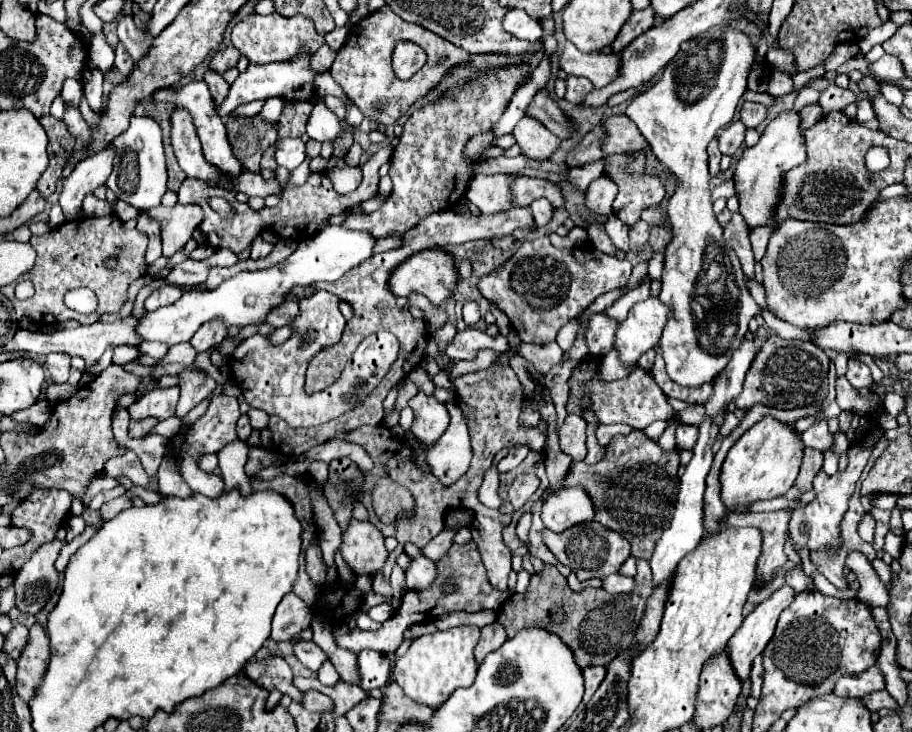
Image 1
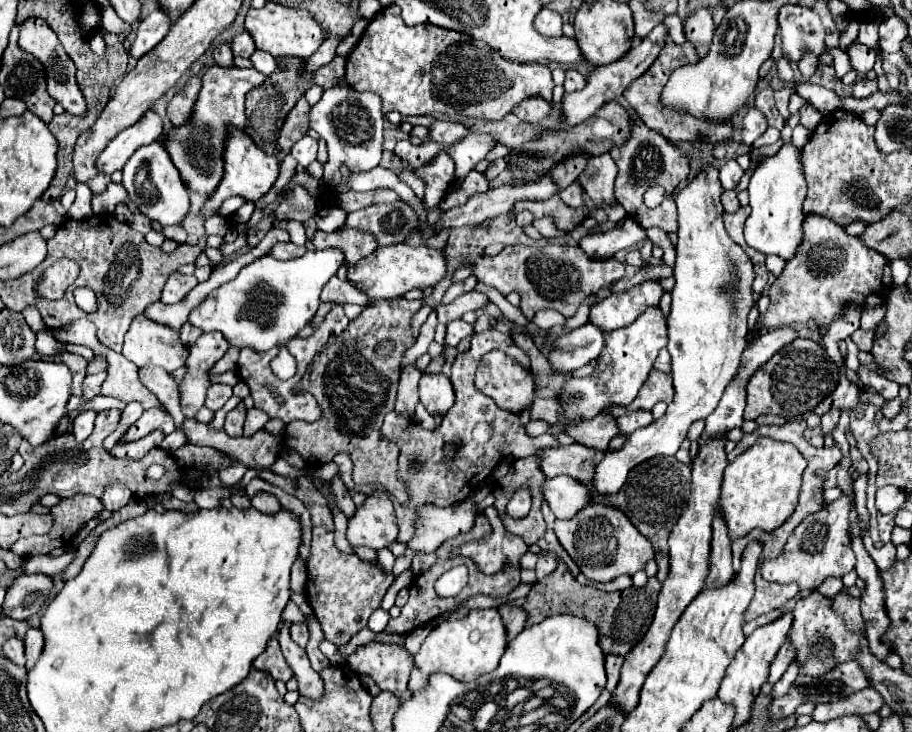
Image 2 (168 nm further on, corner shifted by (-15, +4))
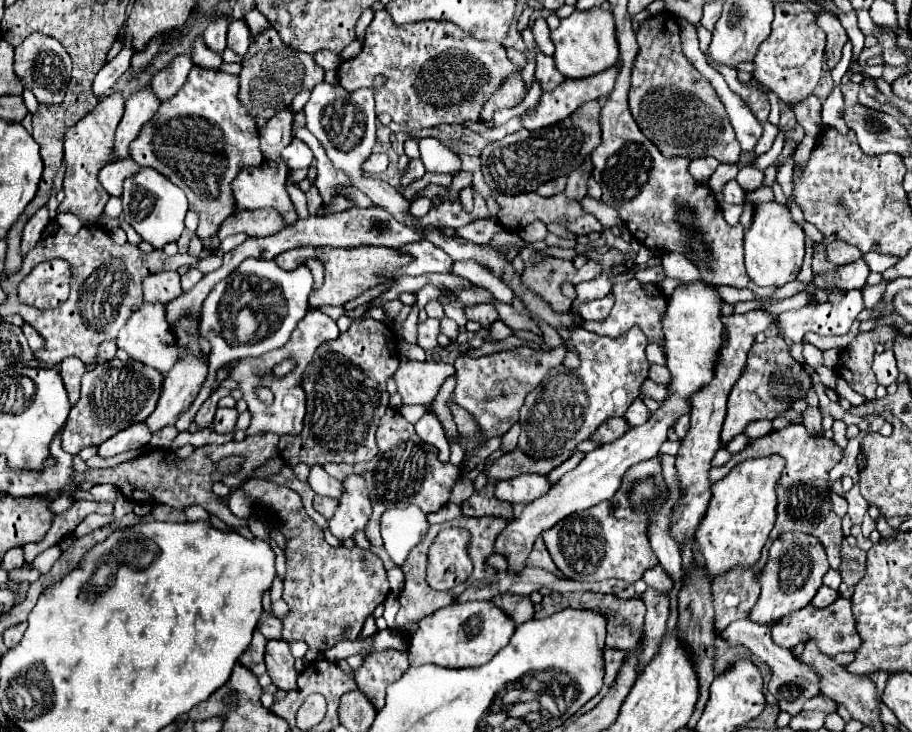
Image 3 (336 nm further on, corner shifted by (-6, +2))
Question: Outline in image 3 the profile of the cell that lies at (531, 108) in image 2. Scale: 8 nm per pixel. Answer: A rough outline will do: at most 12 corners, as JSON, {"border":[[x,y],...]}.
{"border":[[508,75],[482,107],[482,119],[496,109],[516,107],[524,99],[520,75]]}

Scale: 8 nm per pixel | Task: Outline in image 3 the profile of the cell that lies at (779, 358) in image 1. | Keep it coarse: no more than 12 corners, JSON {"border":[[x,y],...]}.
{"border":[[766,331],[726,403],[722,445],[804,399],[812,369]]}

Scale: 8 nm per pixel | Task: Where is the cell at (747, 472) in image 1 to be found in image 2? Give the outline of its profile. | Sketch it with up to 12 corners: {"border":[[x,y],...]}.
{"border":[[759,437],[729,463],[719,501],[737,539],[777,529],[807,461]]}

